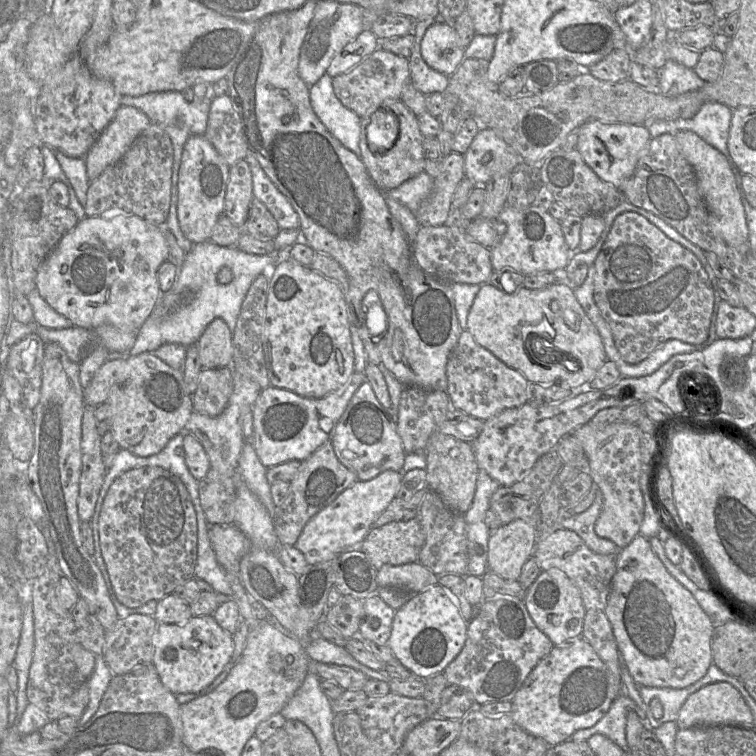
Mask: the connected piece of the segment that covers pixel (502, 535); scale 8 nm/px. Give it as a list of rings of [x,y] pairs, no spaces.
[[[530,520],[501,524],[488,539],[487,570],[504,579],[517,580],[535,544],[536,530]]]

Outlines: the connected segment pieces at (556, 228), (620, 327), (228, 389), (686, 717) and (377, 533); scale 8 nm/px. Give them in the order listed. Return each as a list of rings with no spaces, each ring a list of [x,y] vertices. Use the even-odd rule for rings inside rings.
[[[533,204],[524,209],[505,206],[497,221],[505,224],[506,231],[488,248],[495,271],[512,269],[525,277],[566,268],[572,251],[566,245],[560,222],[554,219],[548,210]]]
[[[627,211],[615,218],[594,267],[594,301],[625,362],[641,362],[667,340],[677,339],[694,345],[706,341],[714,305],[714,290],[708,275],[690,250],[667,237],[644,216]]]
[[[203,368],[198,386],[192,395],[193,409],[215,417],[225,409],[233,392],[233,368]]]
[[[714,682],[692,693],[680,708],[676,720],[678,729],[693,726],[737,726],[753,729],[752,712],[740,692],[727,682]]]
[[[417,519],[393,521],[371,529],[360,544],[376,570],[385,564],[401,565],[418,561],[424,534]]]

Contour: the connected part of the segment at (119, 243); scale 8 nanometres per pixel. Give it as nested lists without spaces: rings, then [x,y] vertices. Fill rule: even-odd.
[[[116,215],[112,218],[102,218],[100,216],[85,217],[83,220],[80,220],[70,232],[66,233],[61,238],[57,246],[44,260],[36,277],[36,289],[52,309],[67,318],[75,327],[95,330],[103,324],[111,324],[124,332],[137,333],[151,314],[162,293],[159,288],[158,269],[160,265],[168,259],[169,249],[163,234],[163,229],[159,225],[148,222],[137,215]]]

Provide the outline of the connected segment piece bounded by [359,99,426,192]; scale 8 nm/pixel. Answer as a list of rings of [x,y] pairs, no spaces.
[[[387,99],[380,105],[385,110],[390,110],[399,120],[399,137],[394,146],[383,154],[371,152],[366,138],[366,128],[370,123],[370,116],[361,118],[360,127],[360,159],[374,184],[383,192],[390,191],[404,181],[424,171],[425,154],[423,150],[424,136],[420,132],[417,116],[404,104],[401,99]]]

